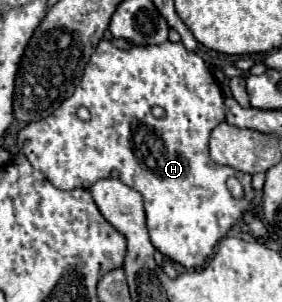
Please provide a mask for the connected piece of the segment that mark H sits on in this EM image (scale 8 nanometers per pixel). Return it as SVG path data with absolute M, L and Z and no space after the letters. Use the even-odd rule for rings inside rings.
M101 39L75 93L65 99L65 103L61 103L53 115L23 127L17 135L17 145L25 153L27 161L35 169L43 171L57 189L89 189L95 181L109 177L109 171L117 171L117 179L139 191L143 197L151 243L173 263L179 263L185 269L195 269L213 255L217 241L225 237L227 231L243 217L243 211L251 209L255 197L251 175L233 167L217 165L209 157L209 133L221 121L225 121L225 101L221 87L199 55L187 51L181 43L171 41L143 49L135 47L121 51L109 39ZM81 105L89 109L89 121L77 119L75 113ZM155 105L165 111L163 117L153 115ZM231 175L241 181L245 191L243 199L235 199L229 193L225 181Z

